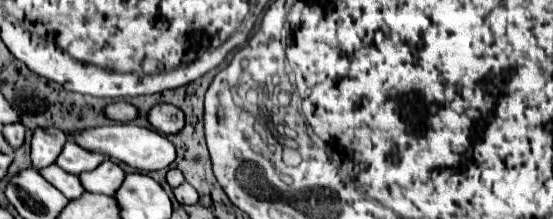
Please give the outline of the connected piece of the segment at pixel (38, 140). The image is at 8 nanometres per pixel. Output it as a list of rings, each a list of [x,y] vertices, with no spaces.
[[[38,128],[32,136],[32,166],[42,170],[56,162],[66,144],[66,134],[56,128]]]

